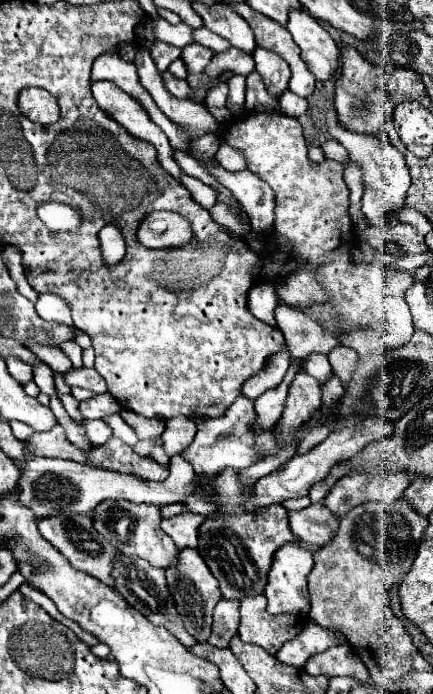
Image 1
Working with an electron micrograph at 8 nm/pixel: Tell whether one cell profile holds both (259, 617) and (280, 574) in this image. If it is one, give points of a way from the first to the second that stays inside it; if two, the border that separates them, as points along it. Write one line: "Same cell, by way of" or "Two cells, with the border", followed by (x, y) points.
Two cells, with the border (264, 595), (266, 598), (266, 609), (267, 612), (269, 612), (269, 614), (294, 614), (295, 616), (302, 617), (304, 619)

